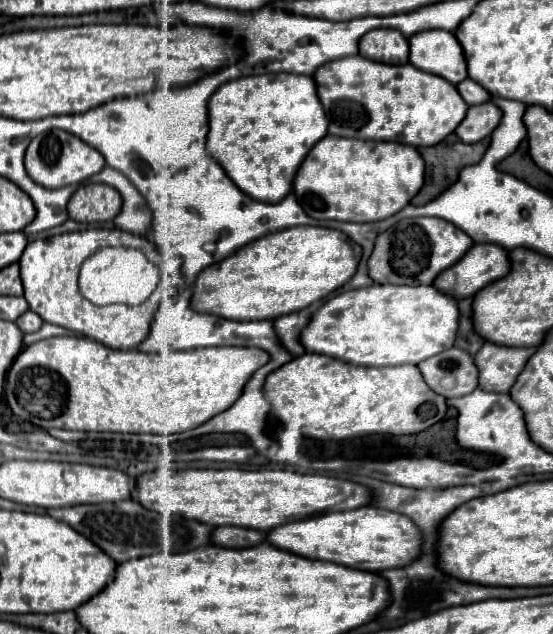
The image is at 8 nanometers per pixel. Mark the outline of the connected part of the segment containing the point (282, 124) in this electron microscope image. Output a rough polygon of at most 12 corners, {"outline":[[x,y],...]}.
{"outline":[[243,76],[209,98],[207,152],[279,202],[327,134],[315,82]]}

